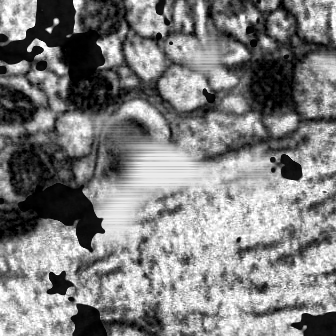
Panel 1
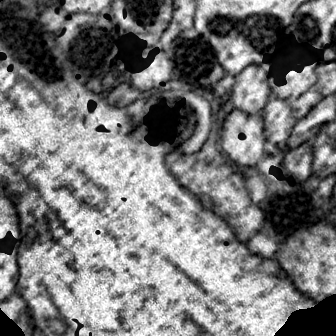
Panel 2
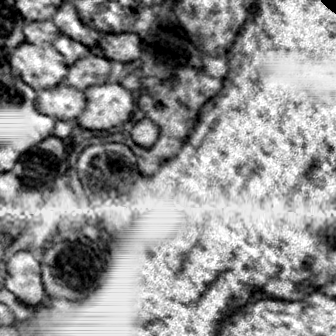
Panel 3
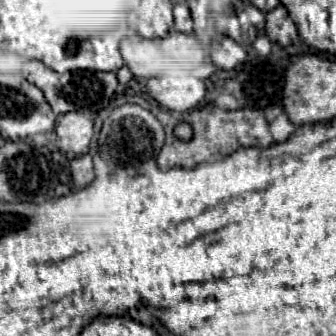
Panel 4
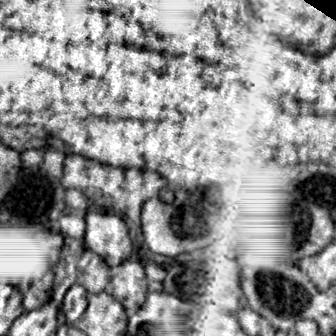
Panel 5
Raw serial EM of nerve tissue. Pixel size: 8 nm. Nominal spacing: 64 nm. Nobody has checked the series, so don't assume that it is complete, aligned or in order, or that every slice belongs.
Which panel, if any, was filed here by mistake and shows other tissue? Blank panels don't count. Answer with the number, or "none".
none

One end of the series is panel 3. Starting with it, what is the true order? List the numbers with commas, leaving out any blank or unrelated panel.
3, 4, 2, 1, 5

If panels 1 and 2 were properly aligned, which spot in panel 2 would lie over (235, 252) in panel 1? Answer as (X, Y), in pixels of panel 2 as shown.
(130, 268)

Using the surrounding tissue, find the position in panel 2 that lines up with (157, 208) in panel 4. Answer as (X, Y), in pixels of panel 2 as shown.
(128, 179)

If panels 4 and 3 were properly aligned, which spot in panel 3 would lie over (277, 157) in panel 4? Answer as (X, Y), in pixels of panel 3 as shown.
(231, 88)

